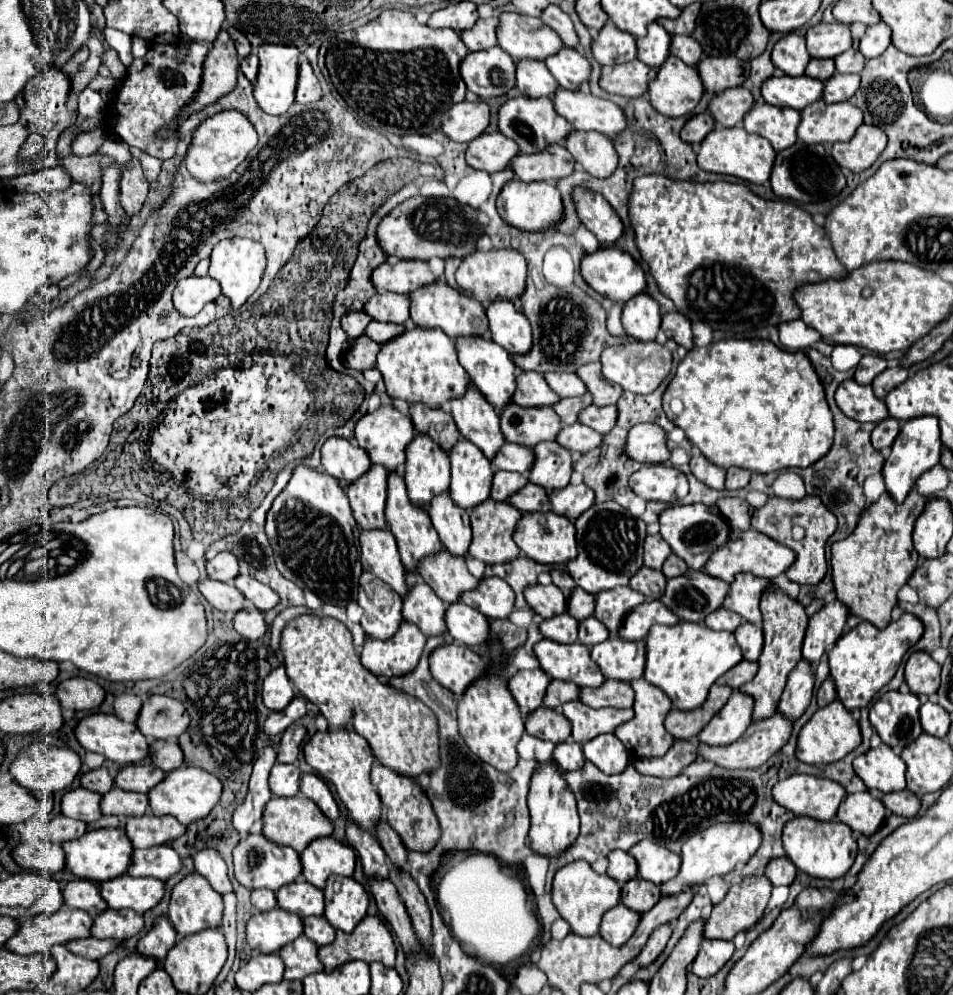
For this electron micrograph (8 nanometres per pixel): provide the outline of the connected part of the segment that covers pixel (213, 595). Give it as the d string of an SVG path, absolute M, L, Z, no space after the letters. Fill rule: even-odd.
M206 579L198 583L198 589L208 599L208 603L222 613L238 613L246 601L244 595L234 587L234 583Z

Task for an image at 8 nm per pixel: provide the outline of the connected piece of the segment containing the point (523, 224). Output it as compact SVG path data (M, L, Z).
M510 181L508 185L504 185L502 193L498 195L496 201L498 213L500 217L522 229L528 233L538 233L538 231L546 231L550 227L556 227L562 219L564 219L564 205L562 205L562 197L560 191L552 185L552 183L520 183L520 181Z

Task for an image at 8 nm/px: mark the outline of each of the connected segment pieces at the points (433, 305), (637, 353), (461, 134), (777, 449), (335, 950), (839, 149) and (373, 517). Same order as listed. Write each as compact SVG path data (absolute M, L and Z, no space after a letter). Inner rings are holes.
M438 281L430 287L422 287L414 293L410 293L410 315L416 327L438 327L440 331L444 331L450 339L458 339L458 337L490 337L488 331L488 319L486 319L486 309L482 307L482 303L478 303L476 299L470 299L468 295L458 293L456 289L452 289L448 283Z
M642 341L622 343L622 345L608 347L602 353L604 377L612 383L618 383L624 391L632 391L638 395L648 395L656 391L656 387L668 377L670 369L672 369L672 353L658 343L642 343Z
M484 101L456 103L442 119L442 131L460 143L470 143L490 125L490 107Z
M726 339L688 351L664 393L664 411L686 431L688 441L722 469L742 467L754 473L774 473L792 467L806 469L830 451L834 439L832 411L810 359L804 351L786 351L764 339ZM674 399L682 401L682 409L672 407Z
M368 915L352 933L338 931L334 943L330 943L330 947L320 947L318 955L326 973L354 959L366 963L380 961L384 967L394 967L396 945L390 929L378 917Z
M860 125L856 135L846 143L832 145L832 157L840 167L860 173L868 169L886 149L886 133L874 125Z
M370 467L366 475L356 479L346 495L354 511L354 519L360 529L384 529L384 507L386 507L386 479L388 471L384 467Z

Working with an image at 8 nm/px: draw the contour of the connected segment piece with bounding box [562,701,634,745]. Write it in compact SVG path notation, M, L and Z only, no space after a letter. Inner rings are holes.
M582 701L564 703L564 715L572 723L572 739L576 743L586 743L602 733L614 733L620 723L634 717L632 709L592 709Z

